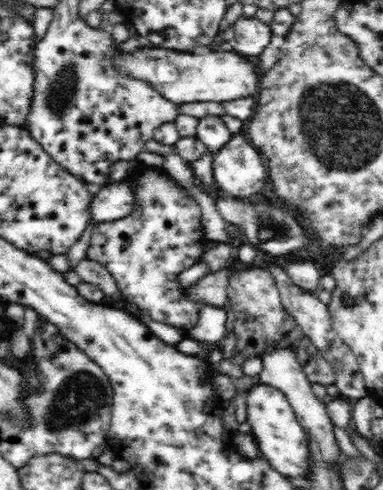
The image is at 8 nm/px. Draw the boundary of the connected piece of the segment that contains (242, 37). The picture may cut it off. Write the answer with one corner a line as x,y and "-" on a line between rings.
240,16
230,26
229,31
229,48
240,55
261,55
261,51
270,43
270,37
273,35
269,24
255,16

